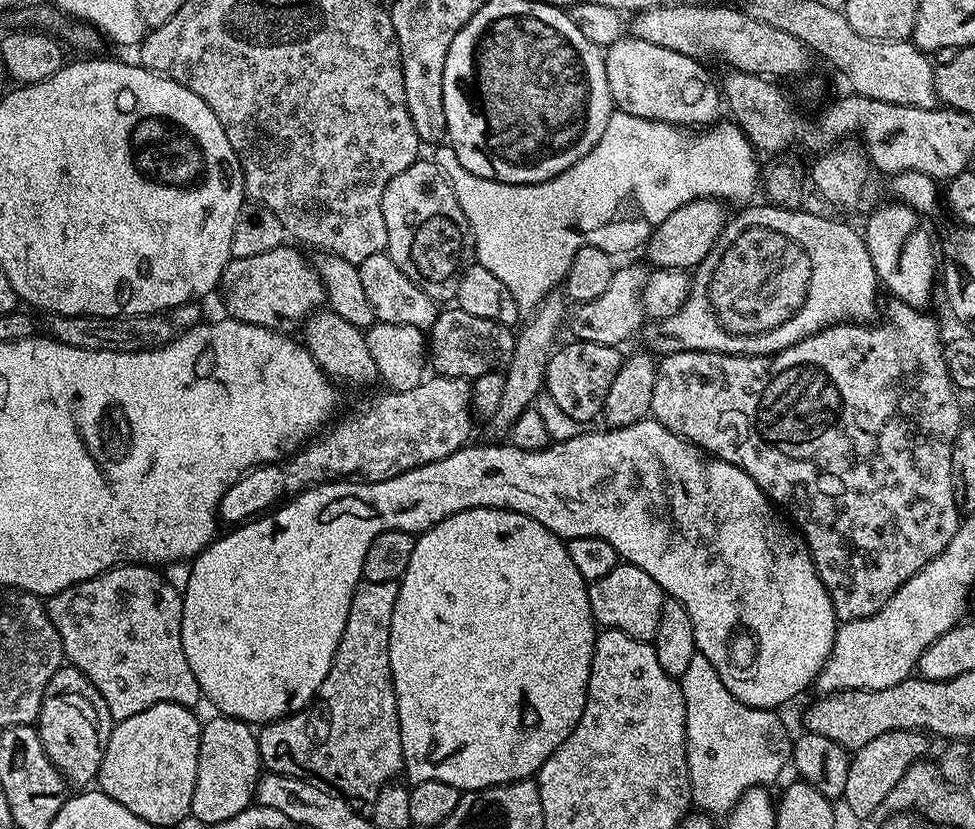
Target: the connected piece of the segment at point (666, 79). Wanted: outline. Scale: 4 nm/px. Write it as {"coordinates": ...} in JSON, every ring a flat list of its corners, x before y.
{"coordinates":[[624,34,607,46,604,65,612,103,621,112,678,124,689,130,703,129,721,119,721,89,704,69,707,67,693,56,678,54,666,50,666,46,654,46,654,42,642,42,642,38]]}

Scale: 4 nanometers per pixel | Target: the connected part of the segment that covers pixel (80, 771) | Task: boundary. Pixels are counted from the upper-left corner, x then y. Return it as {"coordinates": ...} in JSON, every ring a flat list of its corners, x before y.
{"coordinates":[[62,666,50,678,42,698,38,721,40,741,54,765,69,785,84,790,97,779,104,757,104,745,110,738,114,721,102,694,77,668]]}

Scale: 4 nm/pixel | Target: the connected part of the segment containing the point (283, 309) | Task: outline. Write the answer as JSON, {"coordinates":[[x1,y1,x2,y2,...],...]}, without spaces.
{"coordinates":[[281,246,274,250,266,250,266,254,250,254,250,258,233,256,222,270,222,278,218,285,218,296,224,299,224,308,229,317,241,320,254,326,271,328,273,330,288,330,291,324,299,325,308,319,325,303,324,284,312,266,312,261,306,255,302,256,301,249]]}

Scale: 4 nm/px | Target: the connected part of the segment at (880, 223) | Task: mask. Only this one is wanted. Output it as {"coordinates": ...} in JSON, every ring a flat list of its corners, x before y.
{"coordinates":[[891,202,876,208,868,216,868,225,862,228,864,245,874,262,876,279,881,285,888,287,889,297,901,300,911,308,927,309,932,300,932,287,938,284,938,252,932,249,932,240,924,229,921,213,903,202]]}

